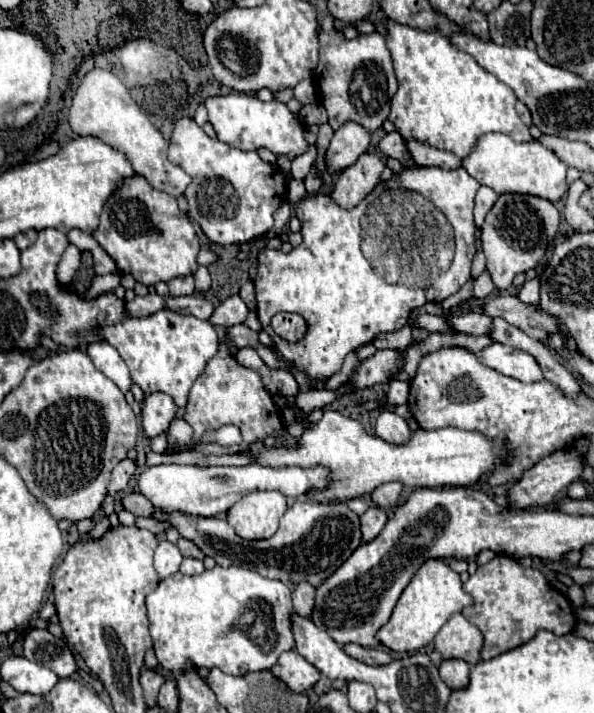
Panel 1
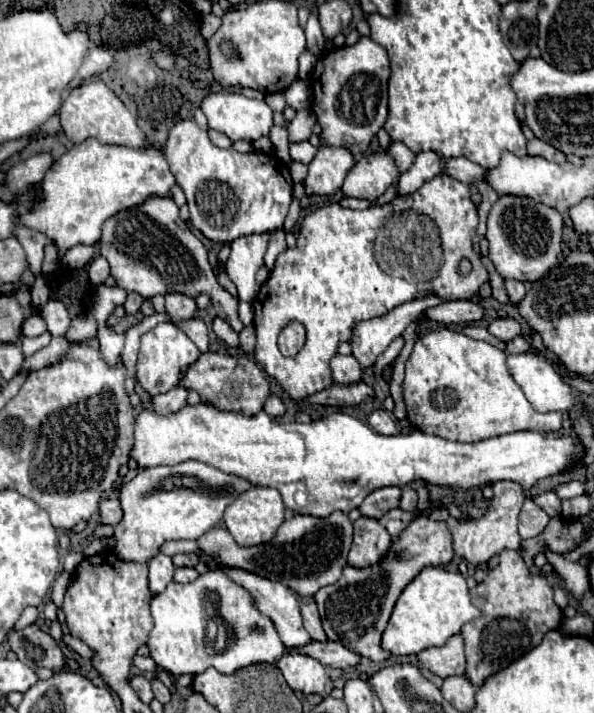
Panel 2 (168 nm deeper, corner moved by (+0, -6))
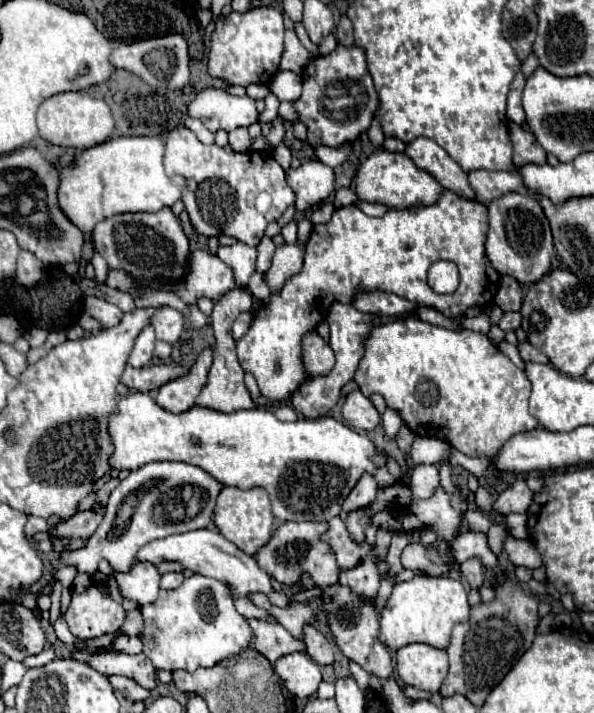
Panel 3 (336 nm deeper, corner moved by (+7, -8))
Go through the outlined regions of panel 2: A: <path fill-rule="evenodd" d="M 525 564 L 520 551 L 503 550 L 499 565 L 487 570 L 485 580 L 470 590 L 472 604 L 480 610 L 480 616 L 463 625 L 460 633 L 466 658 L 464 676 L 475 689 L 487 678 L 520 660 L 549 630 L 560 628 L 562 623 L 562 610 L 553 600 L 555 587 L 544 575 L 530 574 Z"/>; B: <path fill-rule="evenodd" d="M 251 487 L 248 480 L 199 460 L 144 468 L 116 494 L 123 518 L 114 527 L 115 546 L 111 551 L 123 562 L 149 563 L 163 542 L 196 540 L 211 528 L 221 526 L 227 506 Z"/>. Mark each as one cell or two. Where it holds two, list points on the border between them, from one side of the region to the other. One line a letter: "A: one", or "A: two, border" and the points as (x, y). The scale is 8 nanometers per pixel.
A: one
B: one

